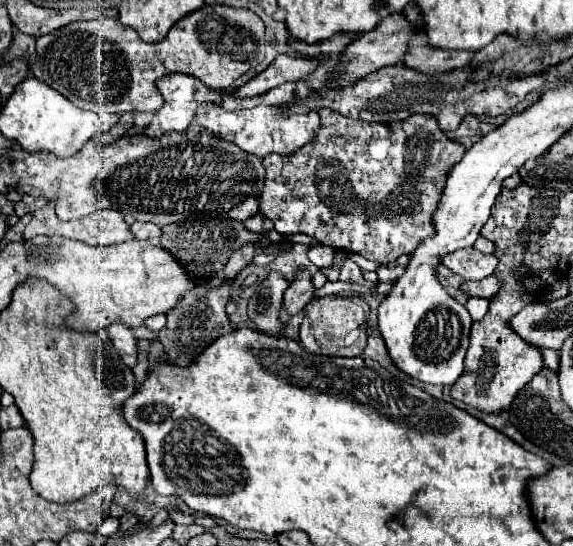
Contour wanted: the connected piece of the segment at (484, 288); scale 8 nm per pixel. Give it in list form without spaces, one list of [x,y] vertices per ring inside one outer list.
[[[487,276],[483,280],[477,282],[467,282],[463,286],[465,292],[469,292],[471,296],[483,296],[483,298],[493,298],[499,290],[501,290],[501,280],[497,280],[497,276]]]

